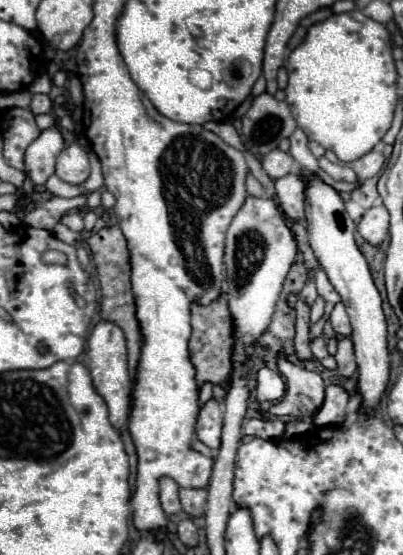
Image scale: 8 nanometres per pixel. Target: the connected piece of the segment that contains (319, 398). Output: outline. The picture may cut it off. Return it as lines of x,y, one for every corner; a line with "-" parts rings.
279,358
279,370
287,382
287,394
281,404
271,406
271,416
291,416
295,420
313,420
317,408
325,402
325,382
319,372
309,372
301,366

